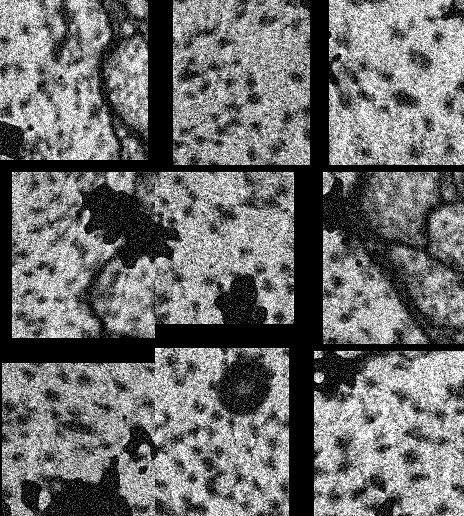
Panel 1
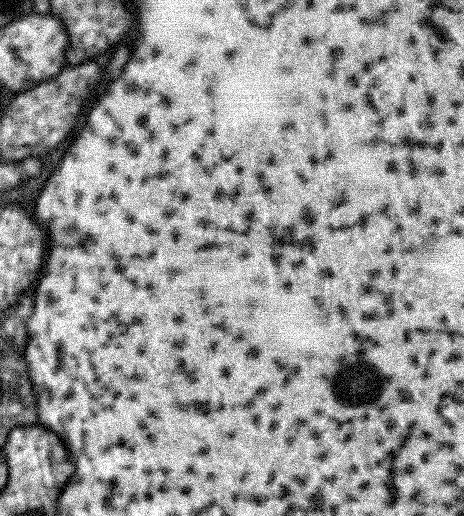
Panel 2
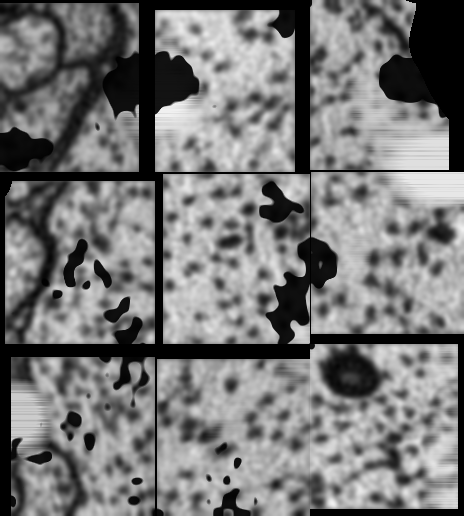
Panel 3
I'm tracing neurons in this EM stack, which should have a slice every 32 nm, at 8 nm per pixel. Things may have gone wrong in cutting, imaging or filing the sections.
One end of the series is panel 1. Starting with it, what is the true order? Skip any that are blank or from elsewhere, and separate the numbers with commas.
1, 3, 2

